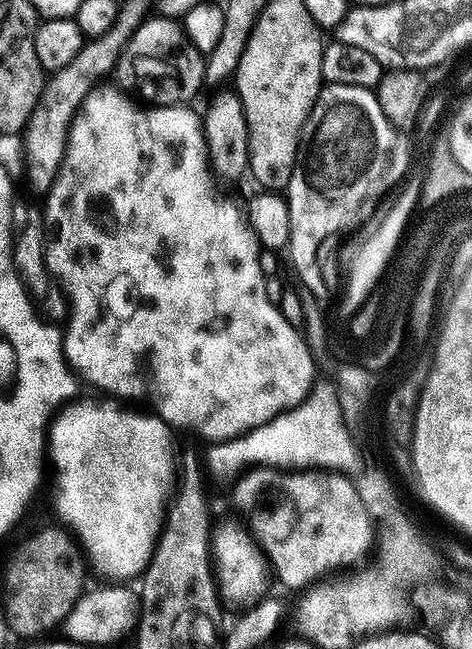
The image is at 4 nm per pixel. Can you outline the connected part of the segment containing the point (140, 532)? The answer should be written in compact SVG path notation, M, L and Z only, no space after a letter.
M76 398L71 402L65 403L53 415L50 421L50 427L46 433L46 456L50 461L50 468L56 471L56 512L60 515L61 521L59 520L59 523L67 526L70 529L71 535L78 541L79 547L82 549L91 571L93 568L98 575L105 576L108 579L105 581L108 582L128 582L131 576L139 577L144 569L147 568L148 562L156 550L156 542L160 539L166 513L170 508L170 501L173 499L174 489L178 484L178 476L176 480L176 444L172 441L174 432L167 422L161 420L155 414L143 416L140 412L131 412L128 409L131 407L121 406L119 403L113 402L108 398L100 398L104 400L80 399Z

